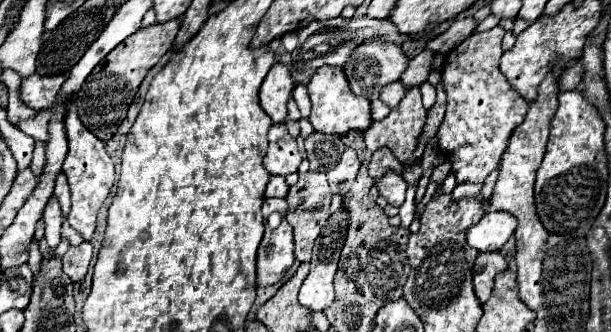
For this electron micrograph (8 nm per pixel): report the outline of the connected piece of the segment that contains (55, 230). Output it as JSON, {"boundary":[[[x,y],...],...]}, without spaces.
{"boundary":[[[55,197],[47,203],[47,207],[43,211],[43,219],[45,219],[45,241],[49,245],[49,251],[43,253],[43,263],[49,263],[53,259],[55,247],[61,241],[61,221],[63,221],[61,207],[59,207]]]}

